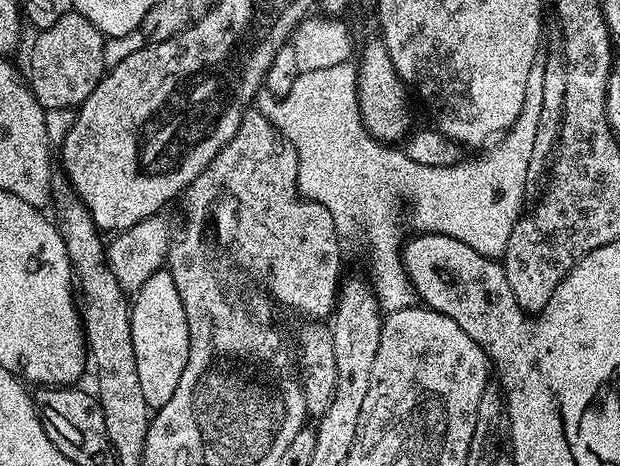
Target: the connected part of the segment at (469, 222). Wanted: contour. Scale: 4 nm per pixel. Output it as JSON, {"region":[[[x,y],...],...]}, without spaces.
{"region":[[[538,58],[531,66],[531,75],[527,78],[523,110],[519,110],[519,118],[515,118],[515,122],[505,131],[505,135],[500,137],[496,145],[498,148],[486,160],[465,158],[455,166],[422,166],[420,162],[411,162],[411,158],[404,150],[386,146],[373,138],[361,123],[357,101],[357,66],[352,59],[337,66],[324,67],[323,70],[302,72],[299,78],[295,78],[291,94],[280,98],[266,95],[265,101],[260,101],[261,113],[281,131],[281,135],[287,138],[287,142],[291,142],[291,146],[295,146],[295,154],[299,158],[297,189],[301,191],[302,196],[331,210],[331,218],[335,218],[338,233],[358,232],[362,242],[369,244],[367,276],[377,300],[381,303],[382,313],[411,308],[418,303],[413,283],[405,273],[403,259],[401,203],[404,200],[413,207],[413,224],[417,227],[418,233],[442,232],[447,238],[467,242],[467,246],[479,250],[481,256],[504,257],[507,238],[511,238],[511,230],[526,207],[525,192],[527,193],[529,188],[527,166],[531,162],[531,150],[535,147],[539,112],[543,110],[544,70],[544,59]]]}

